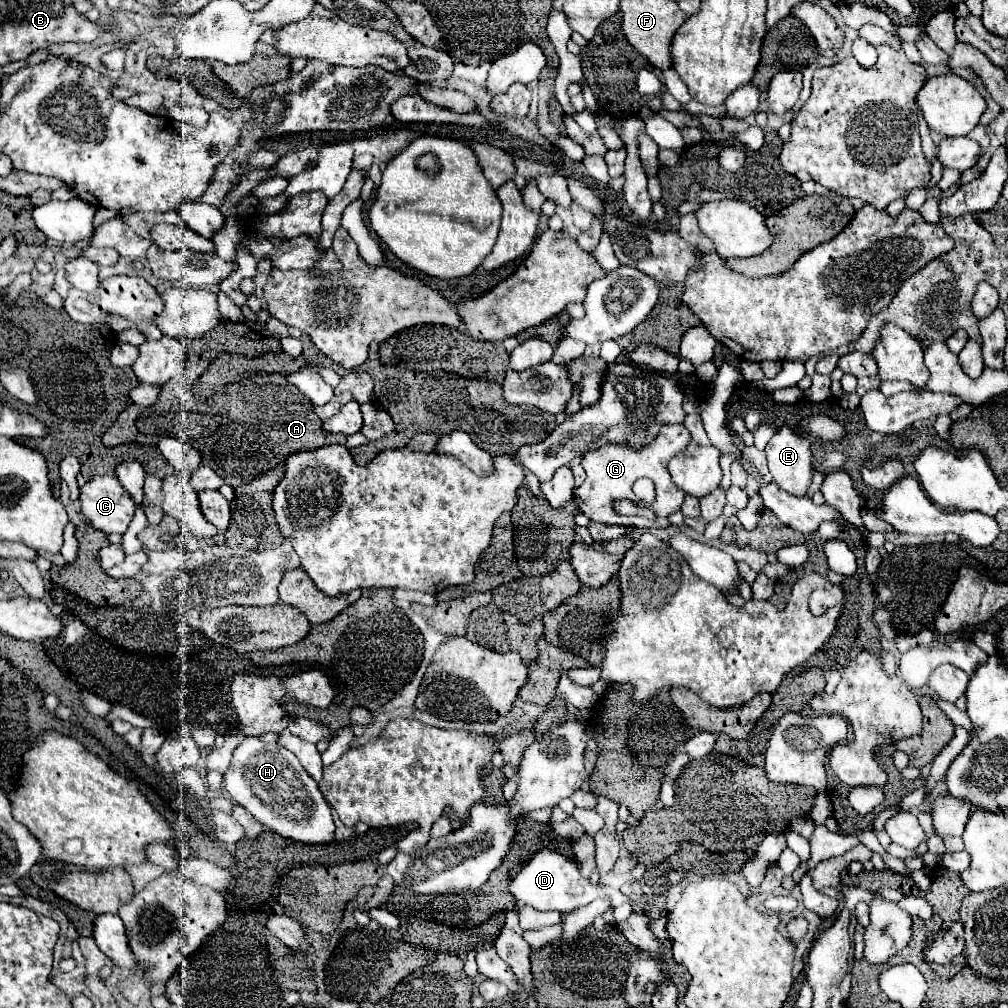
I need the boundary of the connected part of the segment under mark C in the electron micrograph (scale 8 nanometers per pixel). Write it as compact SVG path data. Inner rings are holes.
M94 476L80 488L80 512L92 528L104 534L124 534L134 516L134 500L116 476Z

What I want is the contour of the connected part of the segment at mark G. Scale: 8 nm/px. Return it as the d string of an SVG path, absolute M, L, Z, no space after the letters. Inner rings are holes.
M668 424L660 428L656 434L656 440L648 444L646 448L632 448L628 442L608 442L596 450L588 450L582 458L582 468L586 472L586 480L580 488L574 490L574 502L576 506L594 522L606 522L606 524L622 524L622 526L634 526L634 528L666 528L668 516L672 512L678 512L684 502L684 492L680 492L674 482L670 480L668 462L682 452L682 448L688 446L688 440L692 440L690 432L684 428L684 424ZM638 478L650 478L656 486L656 502L648 508L654 512L654 518L642 518L642 516L624 516L618 514L612 506L614 500L628 498L634 500L632 484Z

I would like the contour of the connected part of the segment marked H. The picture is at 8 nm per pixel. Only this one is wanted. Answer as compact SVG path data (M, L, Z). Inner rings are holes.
M246 736L240 746L236 746L232 762L228 772L224 774L224 788L228 794L234 798L236 804L240 804L244 810L248 810L268 832L292 840L292 842L302 842L302 844L312 844L312 846L326 846L334 842L334 820L328 802L324 800L316 780L304 770L300 760L286 750L280 744L266 744L256 736Z

